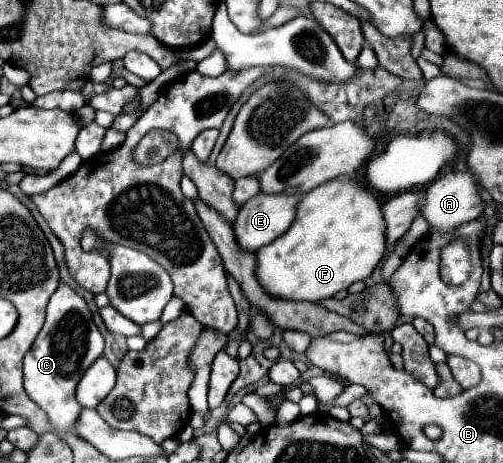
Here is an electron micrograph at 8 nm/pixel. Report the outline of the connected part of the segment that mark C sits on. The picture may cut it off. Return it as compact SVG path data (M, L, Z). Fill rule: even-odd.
M59 284L47 306L47 320L23 359L23 384L29 398L41 406L59 430L75 432L73 424L81 412L75 400L75 386L83 372L101 356L103 336L97 330L85 300L67 284Z

